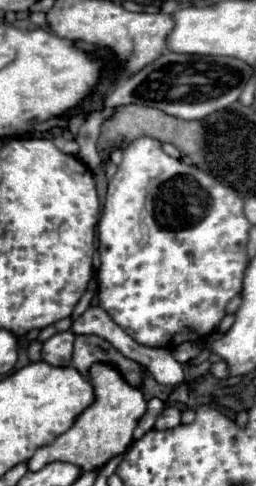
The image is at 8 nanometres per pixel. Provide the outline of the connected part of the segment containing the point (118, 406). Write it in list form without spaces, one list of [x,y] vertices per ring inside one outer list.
[[[96,362],[90,368],[88,380],[94,388],[94,404],[90,404],[84,412],[80,412],[74,420],[74,424],[60,434],[52,444],[42,446],[34,452],[34,456],[28,460],[30,470],[40,470],[48,462],[62,460],[62,462],[76,462],[82,466],[82,470],[100,468],[104,462],[108,462],[112,456],[124,452],[132,442],[132,432],[138,424],[138,420],[146,412],[146,398],[140,388],[130,386],[122,374],[104,362]]]

